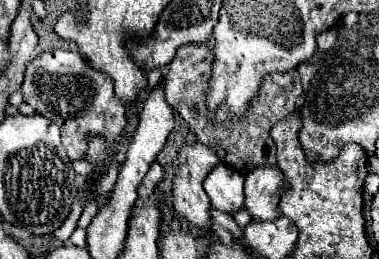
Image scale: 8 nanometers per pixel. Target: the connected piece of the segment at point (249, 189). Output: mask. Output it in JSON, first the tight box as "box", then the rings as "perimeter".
{"box":[245,167,281,221],"perimeter":[[[259,167],[245,177],[245,209],[255,221],[279,219],[281,185],[279,167]]]}

